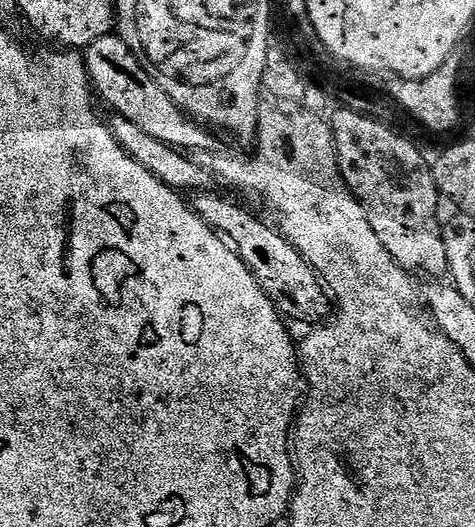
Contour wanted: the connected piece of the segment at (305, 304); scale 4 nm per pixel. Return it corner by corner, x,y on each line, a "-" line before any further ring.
206,189
192,196
191,203
196,208
197,216
212,228
218,226
220,219
225,223
233,219
233,227
223,231
224,238
245,262
247,269
251,269
251,273
282,316
286,320
298,319
301,323
309,323
308,325
317,325
328,320
331,315
331,299
312,265
280,235
275,226
256,219
247,208
240,207
233,199
225,199
217,207
211,192
212,190

